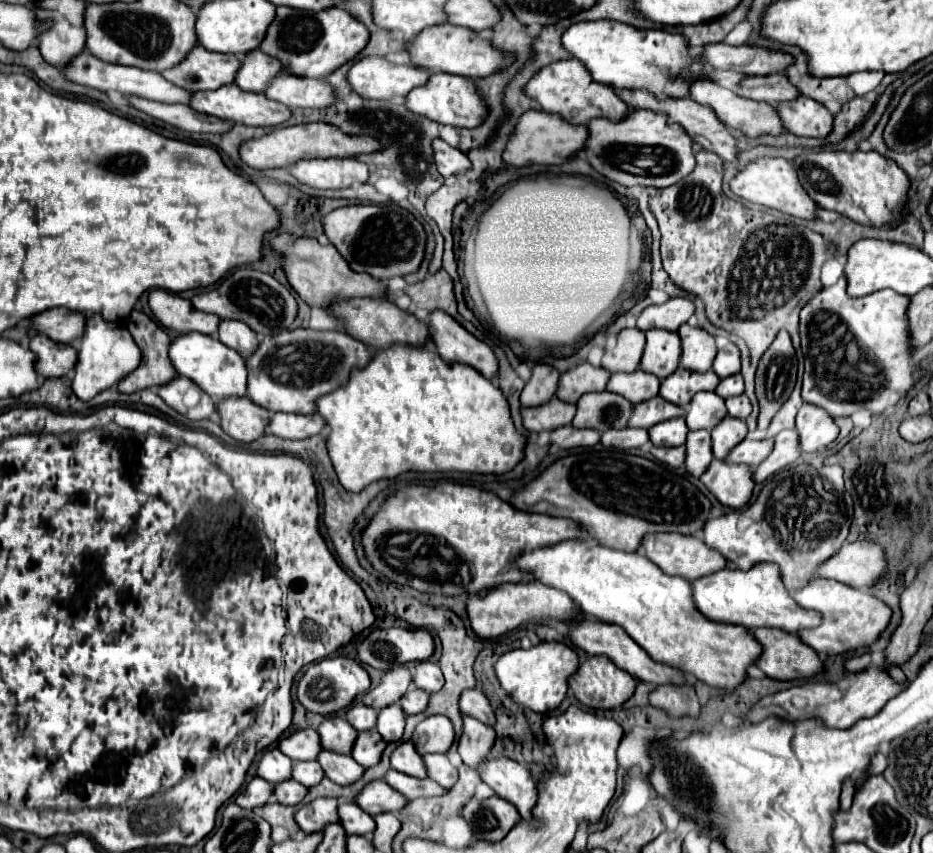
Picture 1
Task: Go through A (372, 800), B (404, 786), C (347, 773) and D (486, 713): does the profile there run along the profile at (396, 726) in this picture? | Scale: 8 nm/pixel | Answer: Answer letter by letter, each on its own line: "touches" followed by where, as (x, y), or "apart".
A: apart
B: apart
C: apart
D: apart

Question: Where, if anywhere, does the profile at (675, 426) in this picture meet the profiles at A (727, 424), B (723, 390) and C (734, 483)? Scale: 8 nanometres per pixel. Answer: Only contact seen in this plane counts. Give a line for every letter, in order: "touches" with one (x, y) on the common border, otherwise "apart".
A: apart
B: apart
C: apart

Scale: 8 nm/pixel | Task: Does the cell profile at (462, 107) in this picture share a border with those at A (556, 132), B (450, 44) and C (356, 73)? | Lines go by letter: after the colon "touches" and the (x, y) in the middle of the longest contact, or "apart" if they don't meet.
A: apart
B: touches (453, 74)
C: touches (418, 86)

